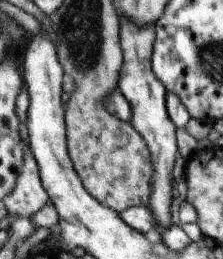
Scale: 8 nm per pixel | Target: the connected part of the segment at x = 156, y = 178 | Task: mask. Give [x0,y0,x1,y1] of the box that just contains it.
[117,19,176,241]

